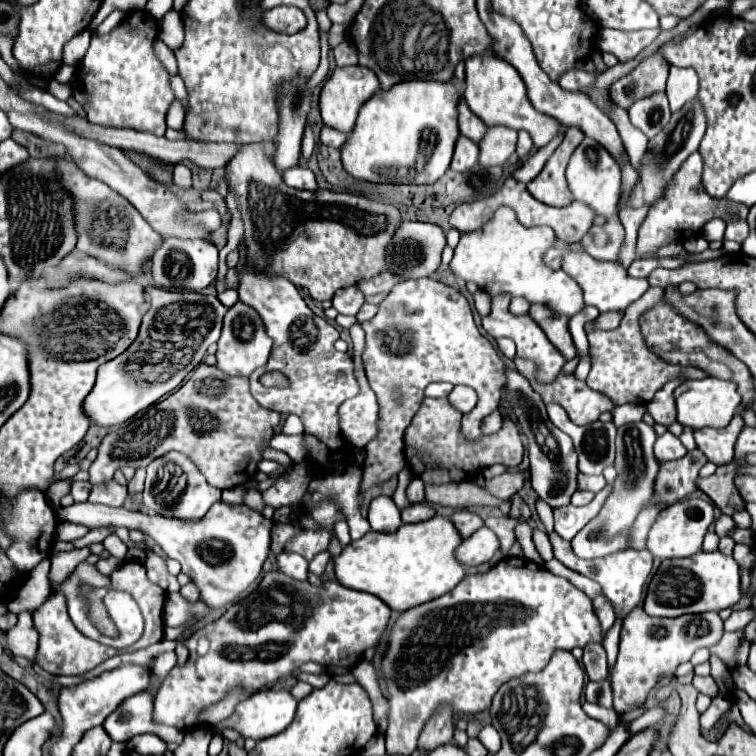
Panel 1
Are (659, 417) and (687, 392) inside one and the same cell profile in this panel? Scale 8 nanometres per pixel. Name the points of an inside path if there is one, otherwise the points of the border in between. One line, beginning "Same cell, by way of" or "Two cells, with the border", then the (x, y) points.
Two cells, with the border (677, 422), (677, 407), (676, 400), (674, 397), (674, 391), (680, 385), (682, 385), (683, 382), (686, 382), (687, 380)

